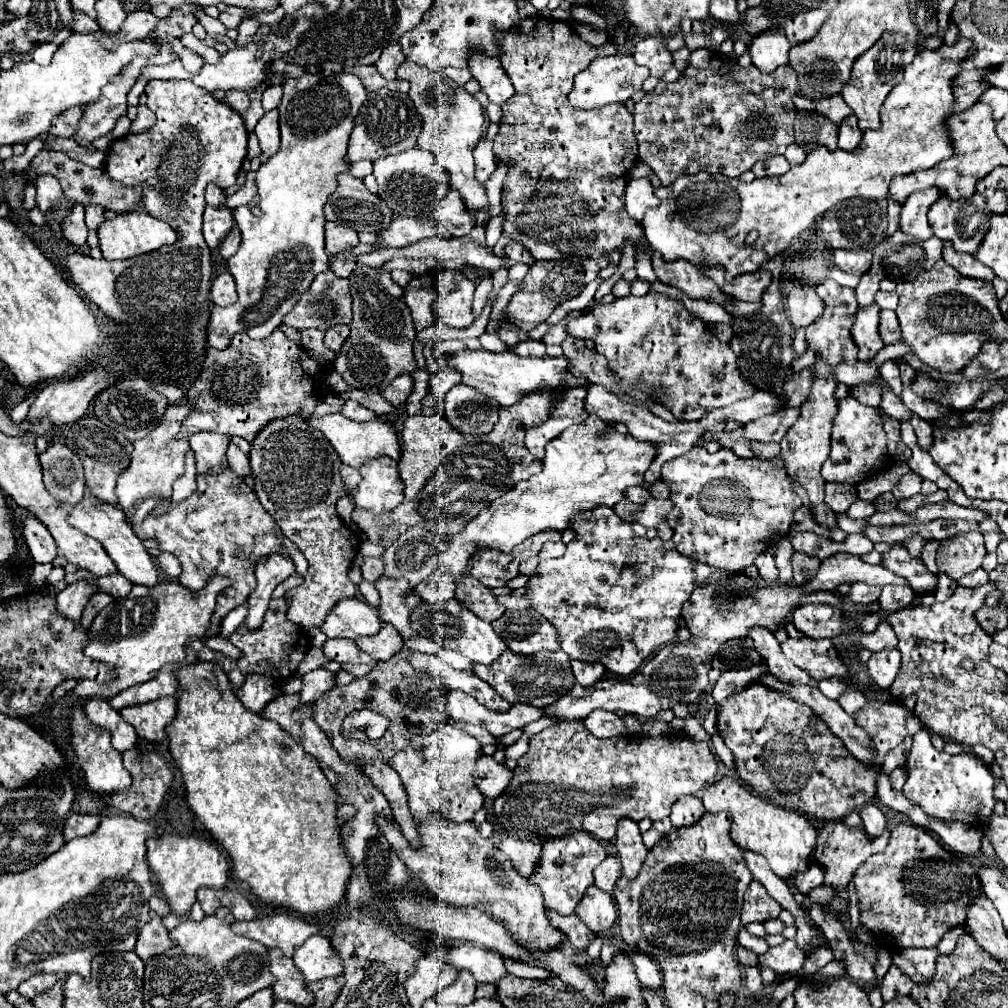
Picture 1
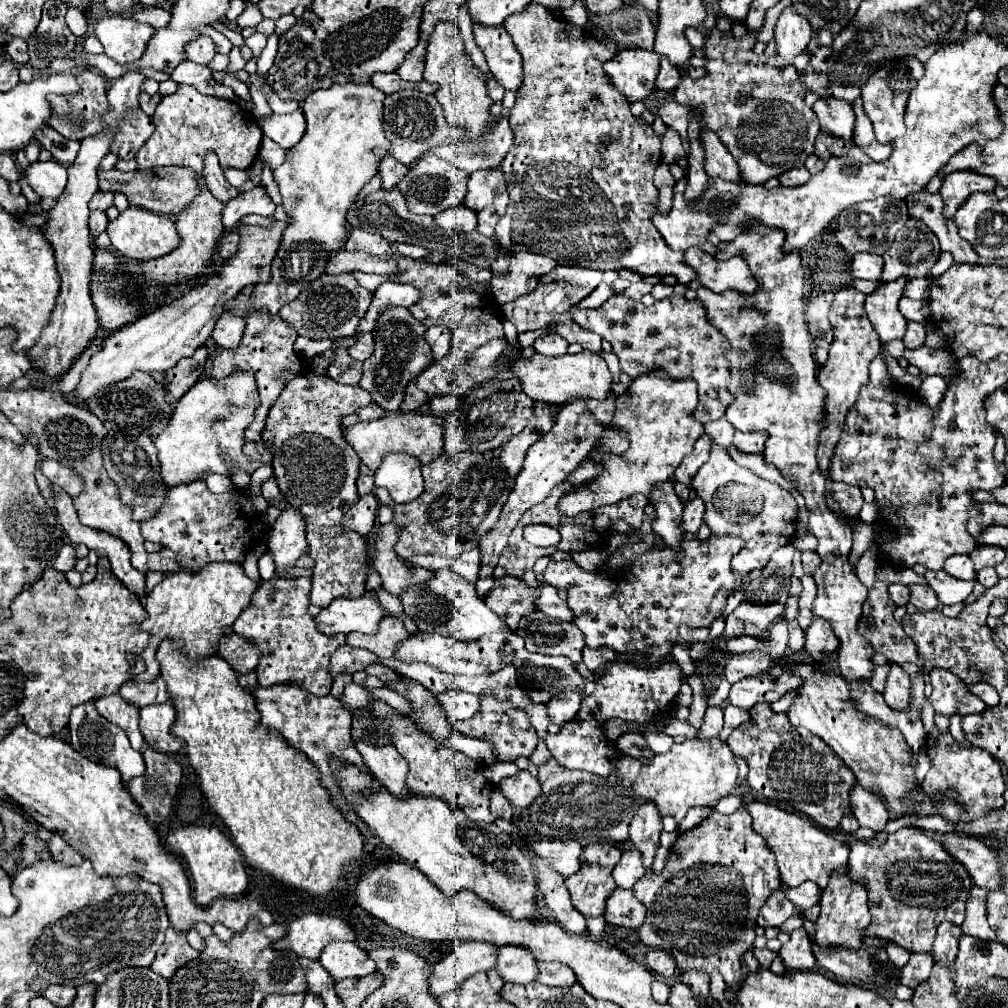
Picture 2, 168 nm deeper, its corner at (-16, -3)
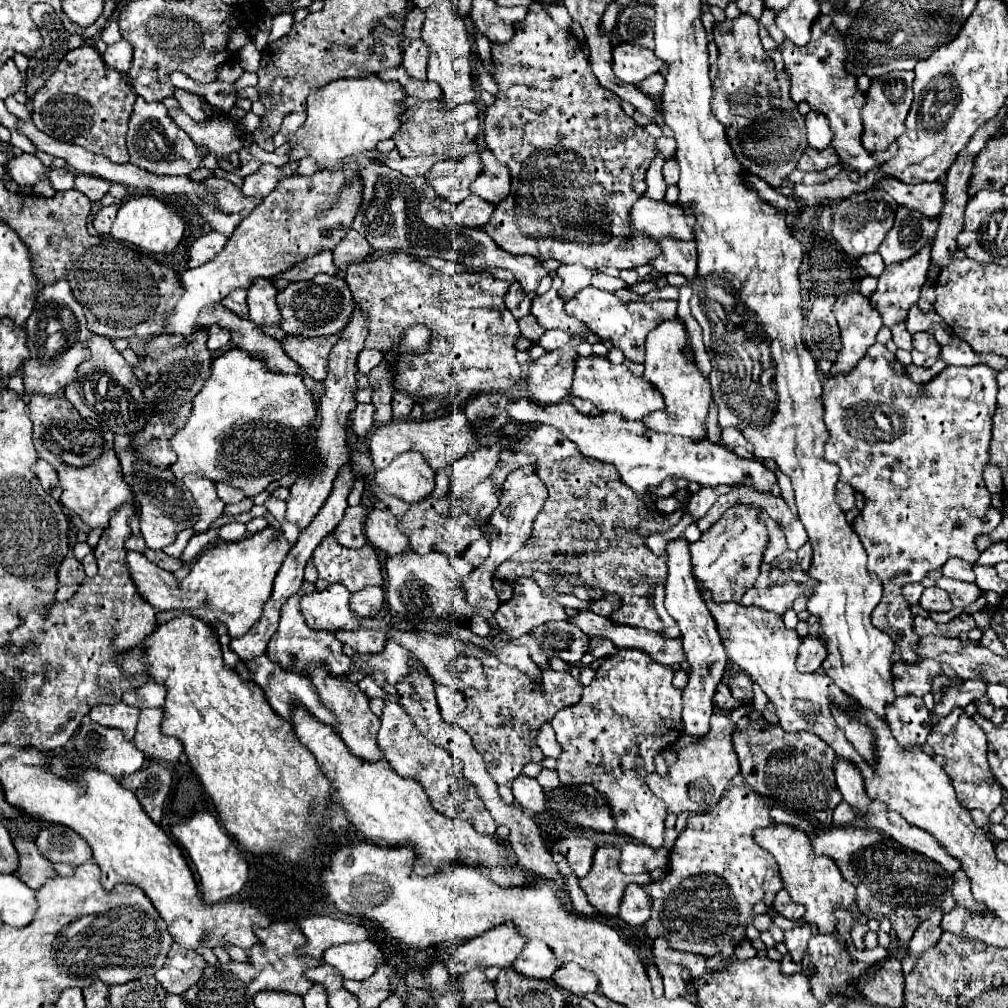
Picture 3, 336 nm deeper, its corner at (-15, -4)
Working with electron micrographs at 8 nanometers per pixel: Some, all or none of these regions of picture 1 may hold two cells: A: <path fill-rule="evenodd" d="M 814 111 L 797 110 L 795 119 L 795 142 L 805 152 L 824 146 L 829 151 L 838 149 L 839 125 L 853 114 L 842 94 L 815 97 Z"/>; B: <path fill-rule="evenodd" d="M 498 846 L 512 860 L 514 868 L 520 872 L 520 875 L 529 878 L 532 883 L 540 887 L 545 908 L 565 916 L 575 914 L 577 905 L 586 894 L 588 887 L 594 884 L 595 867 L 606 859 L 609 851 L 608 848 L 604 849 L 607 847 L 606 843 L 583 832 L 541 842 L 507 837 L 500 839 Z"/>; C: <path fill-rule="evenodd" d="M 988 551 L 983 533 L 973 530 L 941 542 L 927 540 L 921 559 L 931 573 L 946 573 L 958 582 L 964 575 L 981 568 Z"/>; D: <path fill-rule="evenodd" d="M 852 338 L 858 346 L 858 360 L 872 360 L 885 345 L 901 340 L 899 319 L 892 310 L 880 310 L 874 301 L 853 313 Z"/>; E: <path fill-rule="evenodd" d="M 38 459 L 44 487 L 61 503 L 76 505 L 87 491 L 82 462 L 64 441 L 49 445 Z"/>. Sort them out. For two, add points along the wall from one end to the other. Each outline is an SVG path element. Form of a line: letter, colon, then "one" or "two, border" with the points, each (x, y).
A: two, border (815, 110), (816, 113), (838, 126)
B: two, border (543, 841), (542, 852), (535, 870), (529, 878)
C: two, border (940, 542), (935, 554), (935, 561), (939, 571)
D: two, border (881, 310), (879, 313), (878, 332), (879, 337), (885, 344)
E: one

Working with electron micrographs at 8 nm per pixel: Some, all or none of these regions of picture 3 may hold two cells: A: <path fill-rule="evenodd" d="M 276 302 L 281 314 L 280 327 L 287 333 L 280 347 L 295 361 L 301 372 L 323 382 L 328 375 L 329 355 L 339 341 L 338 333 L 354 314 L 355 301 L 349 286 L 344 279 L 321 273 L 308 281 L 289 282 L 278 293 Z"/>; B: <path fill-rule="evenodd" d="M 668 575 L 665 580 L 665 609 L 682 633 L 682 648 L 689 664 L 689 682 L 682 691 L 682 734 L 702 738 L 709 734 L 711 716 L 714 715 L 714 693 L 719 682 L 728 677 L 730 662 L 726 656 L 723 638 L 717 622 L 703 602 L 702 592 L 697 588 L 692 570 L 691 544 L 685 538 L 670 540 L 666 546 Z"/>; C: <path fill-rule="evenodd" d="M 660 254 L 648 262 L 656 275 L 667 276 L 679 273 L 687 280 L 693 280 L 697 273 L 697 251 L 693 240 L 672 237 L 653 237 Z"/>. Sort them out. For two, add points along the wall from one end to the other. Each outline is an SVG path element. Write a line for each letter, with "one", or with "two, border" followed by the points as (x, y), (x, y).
A: two, border (287, 334), (302, 334), (307, 337), (337, 334)
B: one
C: one

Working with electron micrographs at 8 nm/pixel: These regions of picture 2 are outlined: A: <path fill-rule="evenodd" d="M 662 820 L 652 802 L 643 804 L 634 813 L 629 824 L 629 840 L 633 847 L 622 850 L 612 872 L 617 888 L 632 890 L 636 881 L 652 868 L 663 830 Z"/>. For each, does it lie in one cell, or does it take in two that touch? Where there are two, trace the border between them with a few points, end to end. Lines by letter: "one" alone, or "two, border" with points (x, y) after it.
A: two, border (633, 847), (640, 852), (642, 864), (647, 870)

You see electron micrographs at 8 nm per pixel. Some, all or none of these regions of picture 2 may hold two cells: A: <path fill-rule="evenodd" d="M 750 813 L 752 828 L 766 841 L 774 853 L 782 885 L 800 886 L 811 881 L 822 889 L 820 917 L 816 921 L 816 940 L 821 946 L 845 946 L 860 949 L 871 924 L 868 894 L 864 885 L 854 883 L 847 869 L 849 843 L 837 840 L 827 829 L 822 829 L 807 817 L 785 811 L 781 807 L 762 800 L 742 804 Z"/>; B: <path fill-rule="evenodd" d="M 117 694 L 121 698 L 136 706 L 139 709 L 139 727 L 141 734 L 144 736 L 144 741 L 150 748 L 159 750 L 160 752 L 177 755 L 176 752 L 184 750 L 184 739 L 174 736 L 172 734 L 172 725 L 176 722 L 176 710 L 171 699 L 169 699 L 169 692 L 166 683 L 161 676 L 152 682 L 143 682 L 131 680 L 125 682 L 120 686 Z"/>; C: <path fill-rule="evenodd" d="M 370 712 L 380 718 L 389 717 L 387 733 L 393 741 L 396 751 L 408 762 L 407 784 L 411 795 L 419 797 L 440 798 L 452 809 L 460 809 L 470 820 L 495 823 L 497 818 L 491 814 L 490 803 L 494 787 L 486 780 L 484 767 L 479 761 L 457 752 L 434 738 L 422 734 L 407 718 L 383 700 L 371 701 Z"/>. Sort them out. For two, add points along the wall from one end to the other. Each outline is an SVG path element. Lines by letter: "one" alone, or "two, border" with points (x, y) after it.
A: two, border (845, 870), (833, 872), (822, 890)
B: two, border (171, 701), (149, 703), (139, 709)
C: one

